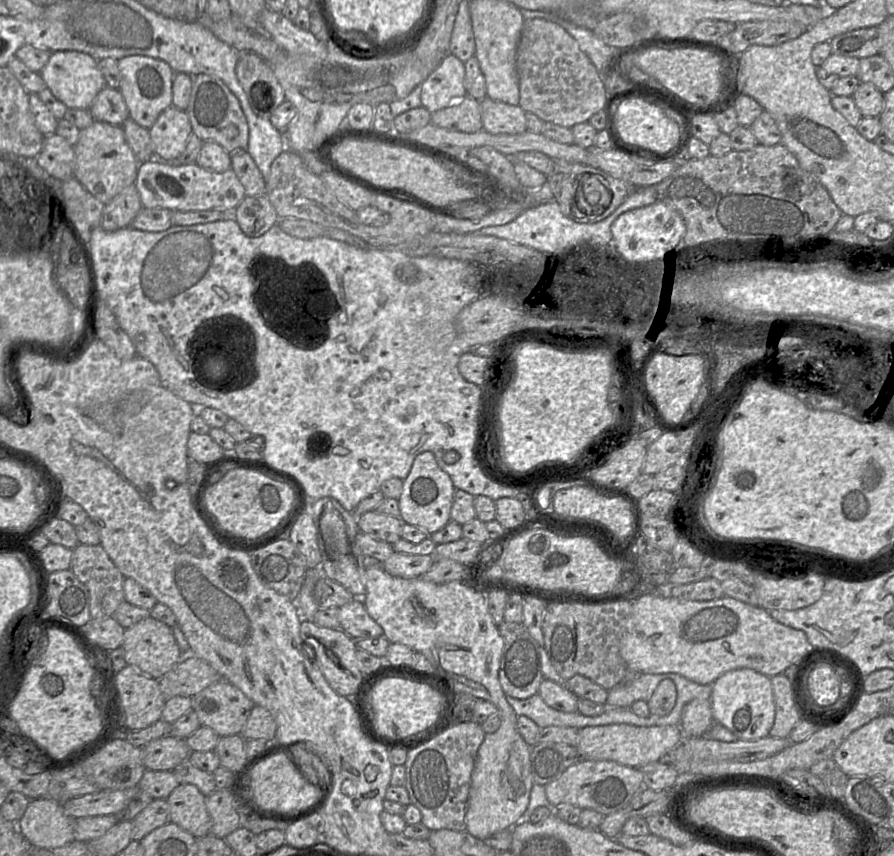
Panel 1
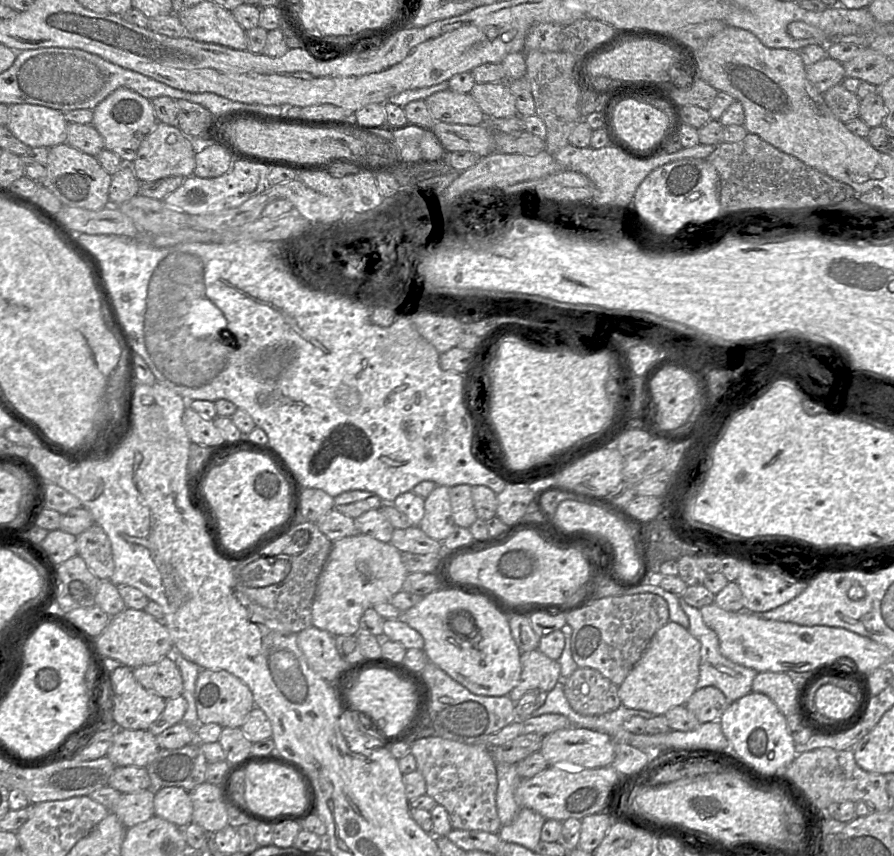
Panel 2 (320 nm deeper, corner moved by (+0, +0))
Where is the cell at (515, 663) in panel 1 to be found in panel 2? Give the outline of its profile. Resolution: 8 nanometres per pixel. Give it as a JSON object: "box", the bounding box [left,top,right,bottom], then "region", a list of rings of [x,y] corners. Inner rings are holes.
{"box":[509,649,562,703],"region":[[[538,649],[521,654],[521,675],[518,685],[509,693],[516,703],[530,690],[540,689],[550,692],[562,681],[561,666]]]}

